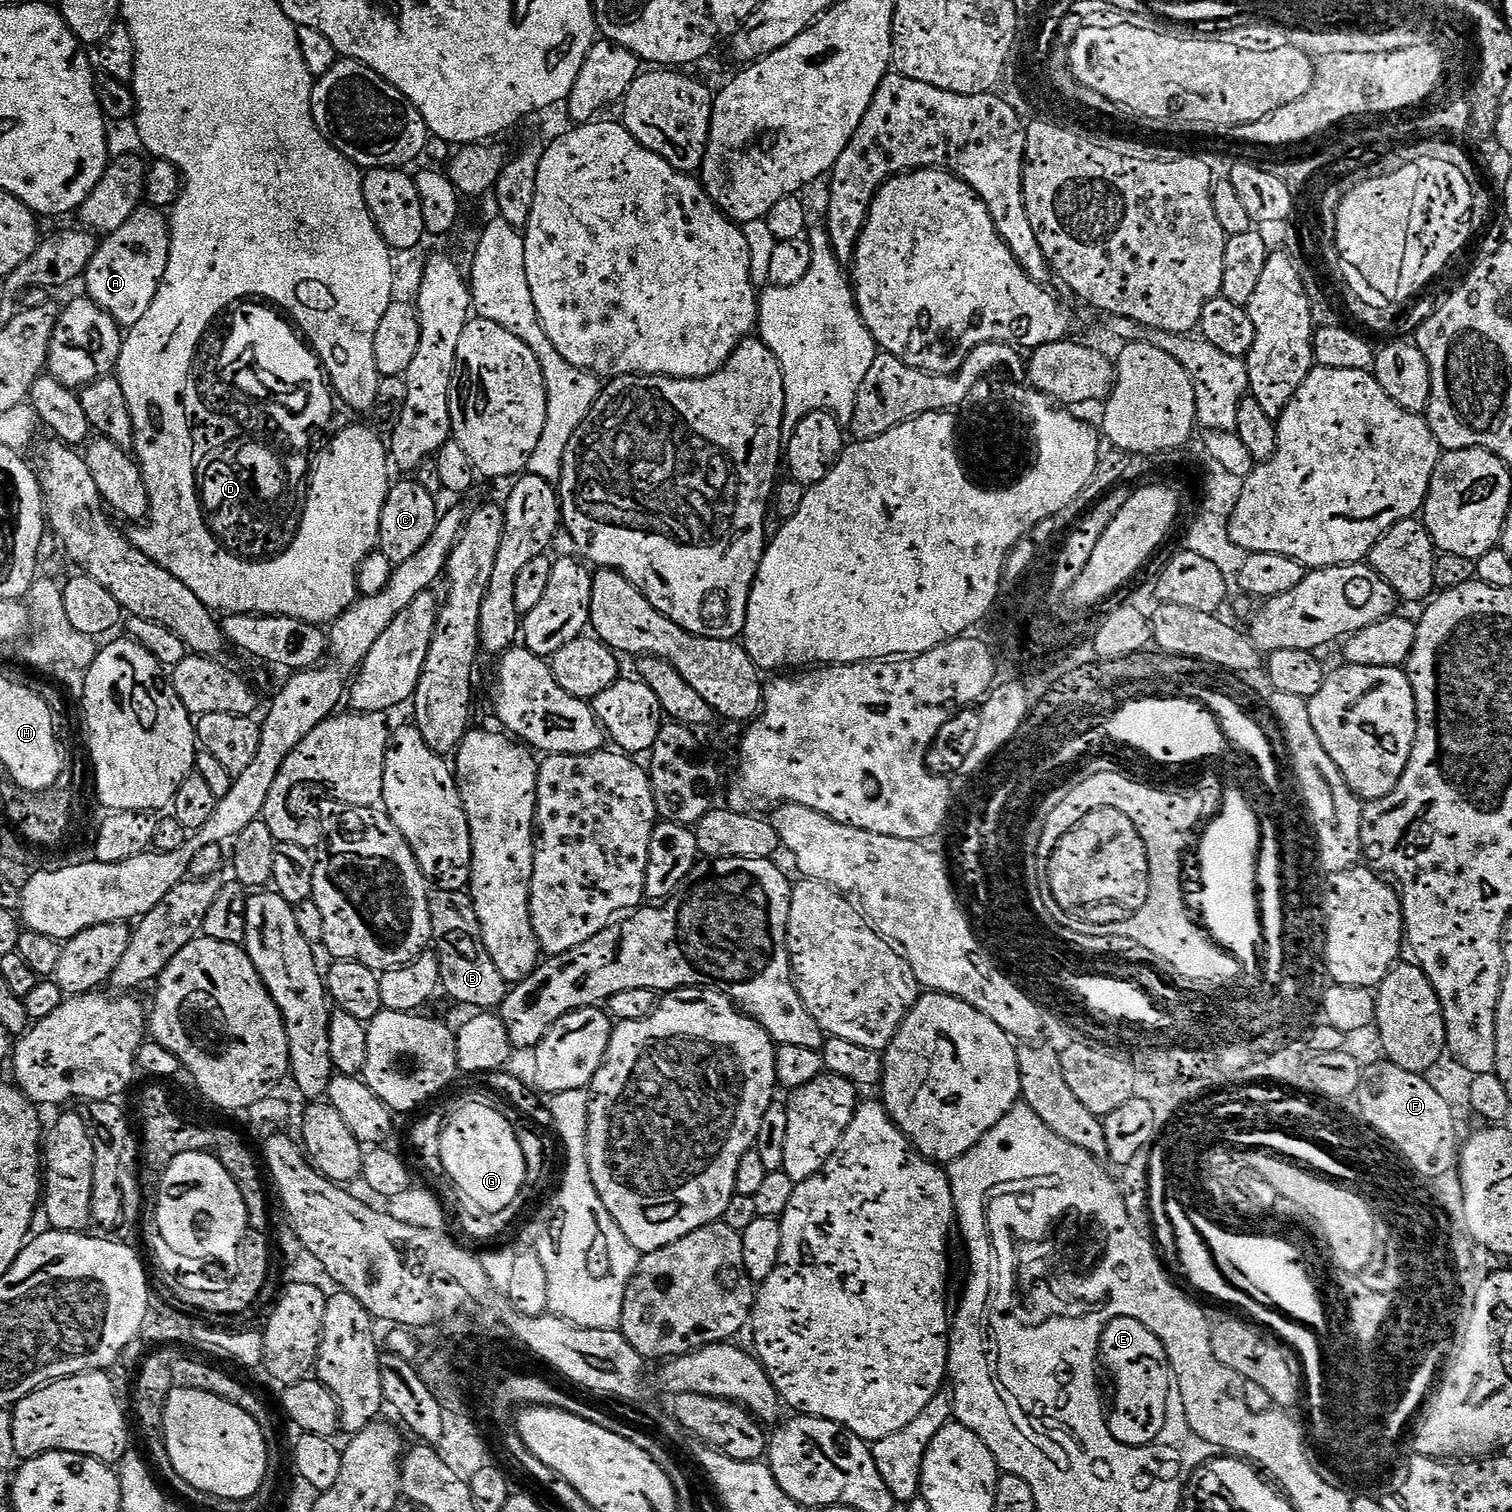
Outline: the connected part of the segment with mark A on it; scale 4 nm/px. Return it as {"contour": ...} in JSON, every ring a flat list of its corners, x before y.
{"contour":[[154,207,138,210,125,224,118,226,109,236,96,245,96,252,89,260,82,275,82,283,88,296,97,304,99,311,109,312,124,326,140,321,156,293,156,286,164,275,166,244,170,235,170,224,163,211]]}

